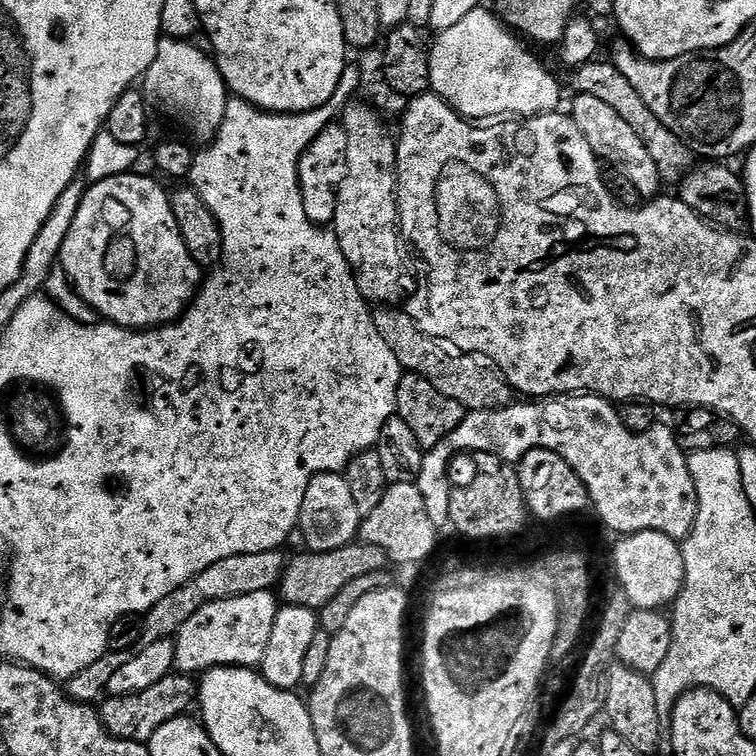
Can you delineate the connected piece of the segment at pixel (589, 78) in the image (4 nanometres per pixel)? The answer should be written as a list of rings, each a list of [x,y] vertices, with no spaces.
[[[597,58],[589,64],[581,64],[571,75],[572,92],[598,98],[599,101],[612,106],[619,117],[624,118],[627,125],[642,138],[643,145],[658,166],[658,174],[661,175],[663,183],[668,186],[679,185],[684,175],[694,167],[694,153],[686,146],[686,142],[682,142],[682,138],[678,138],[678,134],[674,134],[657,118],[654,110],[646,106],[646,102],[642,102],[642,94],[638,94],[638,90],[630,86],[629,80],[622,75],[622,70],[615,68],[607,59]]]

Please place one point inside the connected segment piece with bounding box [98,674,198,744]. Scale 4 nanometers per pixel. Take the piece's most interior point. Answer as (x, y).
(136, 717)

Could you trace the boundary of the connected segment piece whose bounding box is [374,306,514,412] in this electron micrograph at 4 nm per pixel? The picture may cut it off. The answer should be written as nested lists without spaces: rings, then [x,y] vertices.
[[[380,306],[375,309],[376,317],[376,333],[382,334],[382,339],[386,342],[386,346],[390,346],[392,351],[392,359],[400,363],[404,372],[413,372],[422,378],[426,378],[426,382],[430,382],[430,386],[438,386],[438,390],[442,390],[442,394],[446,394],[446,398],[454,398],[454,402],[461,404],[468,412],[494,412],[497,408],[504,408],[507,404],[513,403],[514,389],[508,383],[508,379],[498,370],[498,366],[490,358],[478,356],[475,352],[463,352],[458,350],[458,346],[454,346],[454,342],[446,342],[442,338],[434,338],[430,334],[426,334],[416,325],[414,318],[410,318],[407,310],[401,310],[396,306]]]

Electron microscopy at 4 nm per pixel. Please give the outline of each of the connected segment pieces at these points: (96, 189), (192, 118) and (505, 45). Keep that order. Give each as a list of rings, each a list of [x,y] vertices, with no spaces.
[[[136,175],[106,178],[85,191],[82,206],[78,206],[78,214],[74,214],[74,226],[70,226],[66,242],[62,242],[58,264],[71,280],[75,292],[105,321],[121,328],[147,330],[173,323],[183,316],[200,290],[202,269],[190,258],[186,242],[182,242],[178,222],[174,222],[169,189],[164,189],[159,179]]]
[[[161,39],[158,54],[154,54],[150,70],[146,70],[142,77],[142,91],[144,99],[155,111],[157,108],[162,115],[181,124],[197,145],[207,146],[216,137],[226,118],[230,93],[215,59],[205,49],[204,53],[194,45],[187,40]]]
[[[487,7],[474,9],[462,22],[454,22],[450,30],[442,30],[430,44],[430,82],[431,91],[451,106],[459,116],[473,122],[492,122],[497,118],[527,118],[544,116],[557,111],[560,104],[560,84],[540,65],[540,60],[527,48],[529,45],[515,31],[490,13]]]

